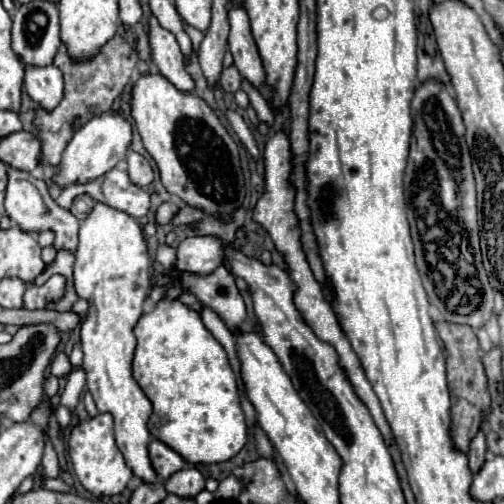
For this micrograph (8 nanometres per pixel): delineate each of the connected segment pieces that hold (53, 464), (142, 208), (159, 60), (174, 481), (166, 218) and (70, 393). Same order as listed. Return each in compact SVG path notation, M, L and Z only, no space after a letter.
M46 440L46 452L44 452L44 458L42 458L42 474L44 476L50 476L50 478L58 478L60 474L60 464L58 464L58 456L52 448L52 442Z
M114 168L106 172L102 178L96 178L94 182L68 186L60 192L60 196L56 198L56 204L68 210L72 206L72 200L84 192L90 194L96 202L104 202L134 218L142 218L150 212L150 194L144 188L136 186L128 178L126 170L122 172Z
M152 16L148 20L148 42L150 42L150 58L154 66L160 70L162 76L166 76L178 90L182 92L192 92L194 90L194 80L186 72L184 66L184 56L180 52L180 46L174 38L172 32L164 30L160 22Z
M178 470L164 482L166 492L178 494L180 498L192 498L204 490L204 476L198 470Z
M164 202L158 210L156 210L156 220L160 222L160 224L166 224L166 222L170 222L172 220L172 216L178 212L178 206L174 204L174 202Z
M78 368L78 370L74 370L74 372L70 374L68 384L66 384L66 388L62 390L62 394L60 394L60 398L62 398L60 404L64 404L64 406L68 406L70 410L74 410L74 406L78 404L80 394L82 394L82 390L84 390L84 386L86 386L84 370Z

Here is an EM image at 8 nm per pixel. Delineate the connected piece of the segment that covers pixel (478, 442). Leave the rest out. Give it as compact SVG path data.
M480 430L476 434L476 438L470 442L470 452L468 452L468 460L470 460L470 470L478 472L482 468L482 464L486 462L486 436Z

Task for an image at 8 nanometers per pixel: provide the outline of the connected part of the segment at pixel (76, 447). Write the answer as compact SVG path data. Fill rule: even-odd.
M98 414L94 418L78 422L70 432L68 448L70 448L68 450L70 460L74 464L74 472L80 480L80 484L86 490L90 490L96 498L120 494L126 488L128 480L132 478L132 470L126 466L124 456L122 456L122 452L118 450L118 446L114 442L112 416L110 414Z

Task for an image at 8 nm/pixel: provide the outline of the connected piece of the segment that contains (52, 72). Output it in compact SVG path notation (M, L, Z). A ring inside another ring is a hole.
M24 66L24 86L34 102L52 110L62 100L62 72L56 66Z

